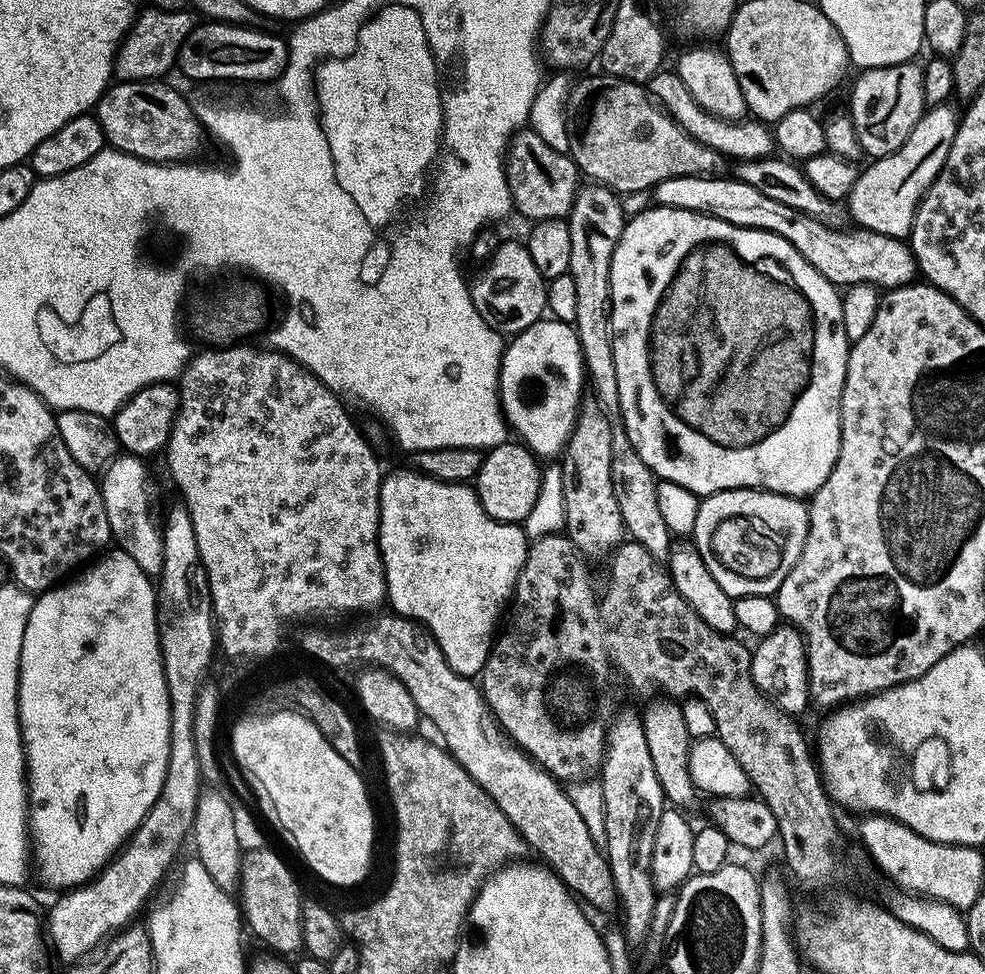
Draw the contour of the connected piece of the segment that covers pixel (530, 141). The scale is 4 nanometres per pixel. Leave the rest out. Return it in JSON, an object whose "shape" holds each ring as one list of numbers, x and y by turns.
{"shape":[[525,126,509,137,505,157,505,180,511,192,513,209,530,222,565,219,571,215,572,204,580,189,579,165,565,152,547,146,536,131]]}

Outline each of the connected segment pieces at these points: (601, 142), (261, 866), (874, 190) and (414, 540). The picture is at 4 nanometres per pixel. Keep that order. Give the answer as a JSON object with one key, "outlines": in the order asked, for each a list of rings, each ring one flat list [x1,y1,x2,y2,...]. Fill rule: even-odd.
{"outlines":[[[599,74,600,76,592,76,589,80,584,80,580,84,580,88,586,95,592,96,592,105,588,108,588,121,584,124,584,129,581,130,580,136,584,139,584,162,582,160,583,175,589,176,589,181,595,182,597,185,605,188,611,188,617,194,625,194,624,192,644,192,655,189,656,185,666,182,666,178,678,178,679,176,706,176,715,173,716,168,720,168,726,164,725,157,717,154,710,146,702,146,702,142,698,142,690,134,686,134,681,130,679,124,652,99,647,87,644,84,635,84,633,80,623,80,617,76,607,74]],[[260,848,248,851,241,857,240,878,238,887,239,907,242,909,242,920,264,944,273,948,273,953,300,952,304,946,302,938,302,918,300,905,303,897,295,876,287,864,274,852]],[[945,102,925,111,924,116,910,130,910,138,898,150,889,156,878,156,871,161,868,169,857,175,852,192,846,201,846,207,852,211,861,229,904,238,912,231,912,223,920,201,924,199,928,188,936,181,937,174,950,154,954,134,958,123,958,112]],[[411,468,411,470,398,470,396,472,392,472,388,475,388,473,381,479,380,490,379,490,379,534,377,536,377,540,379,542,379,552,380,557,382,558,382,562,384,563,384,586,386,589,386,600,387,603,392,603,390,606,391,611,393,613,399,613,401,616,405,618,411,618,413,621,419,622,429,633,432,634,433,638,436,640,438,646,441,647,441,652,445,656,446,662,449,664,450,670,459,674,459,676,466,676,469,678,479,677,480,673,484,671,484,664,488,661,488,656,492,652,492,646,494,643,494,637,497,635,498,627,496,628,496,623,500,620,500,615,504,612,504,603,509,603,510,597,515,593,516,590,516,580,520,577,520,571,522,570,522,566,526,562,526,558,528,557,528,550,530,547,529,537,525,536,523,527,520,524,503,524,500,520,495,520,494,518,490,518,486,514,486,510,482,510,482,506,480,505,480,499,476,497,476,489,475,487,469,486,467,483,452,483,450,481,442,481,437,480,435,477,428,475,423,471,419,471,417,469]]]}

